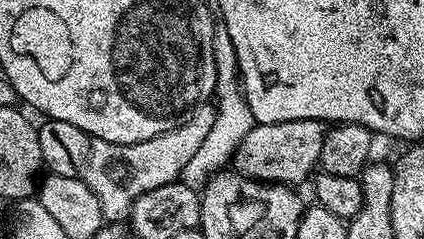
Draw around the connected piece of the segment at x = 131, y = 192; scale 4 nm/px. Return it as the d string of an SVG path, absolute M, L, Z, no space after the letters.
M214 102L202 103L183 125L169 134L150 138L149 141L121 146L101 139L92 140L90 161L84 179L101 203L104 220L111 223L122 220L119 218L130 214L137 198L153 189L176 182L190 158L201 149L202 142L213 129L217 111Z

